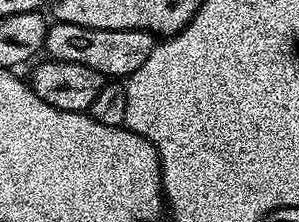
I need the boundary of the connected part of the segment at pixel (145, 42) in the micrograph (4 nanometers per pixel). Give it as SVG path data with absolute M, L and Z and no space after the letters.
M55 22L48 27L42 51L53 60L89 66L105 78L126 78L145 63L156 43L156 37L145 30L97 30L89 26Z

